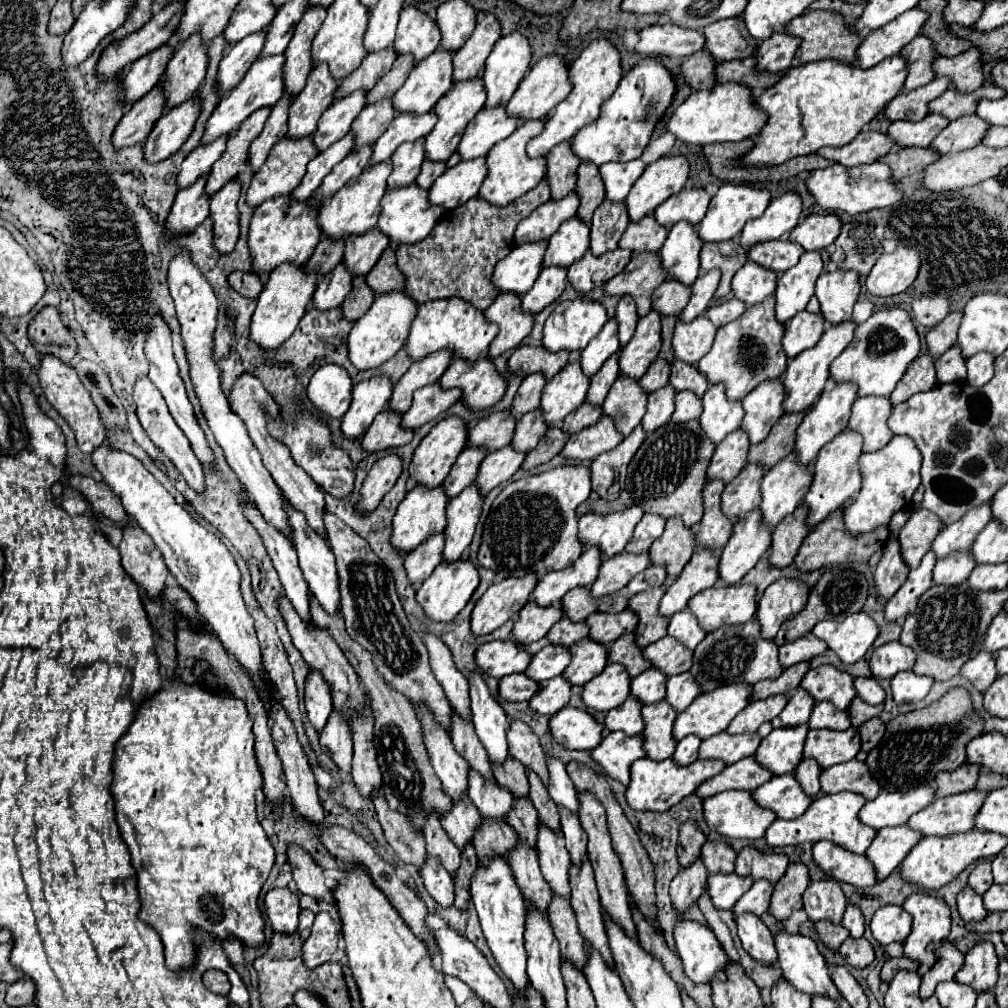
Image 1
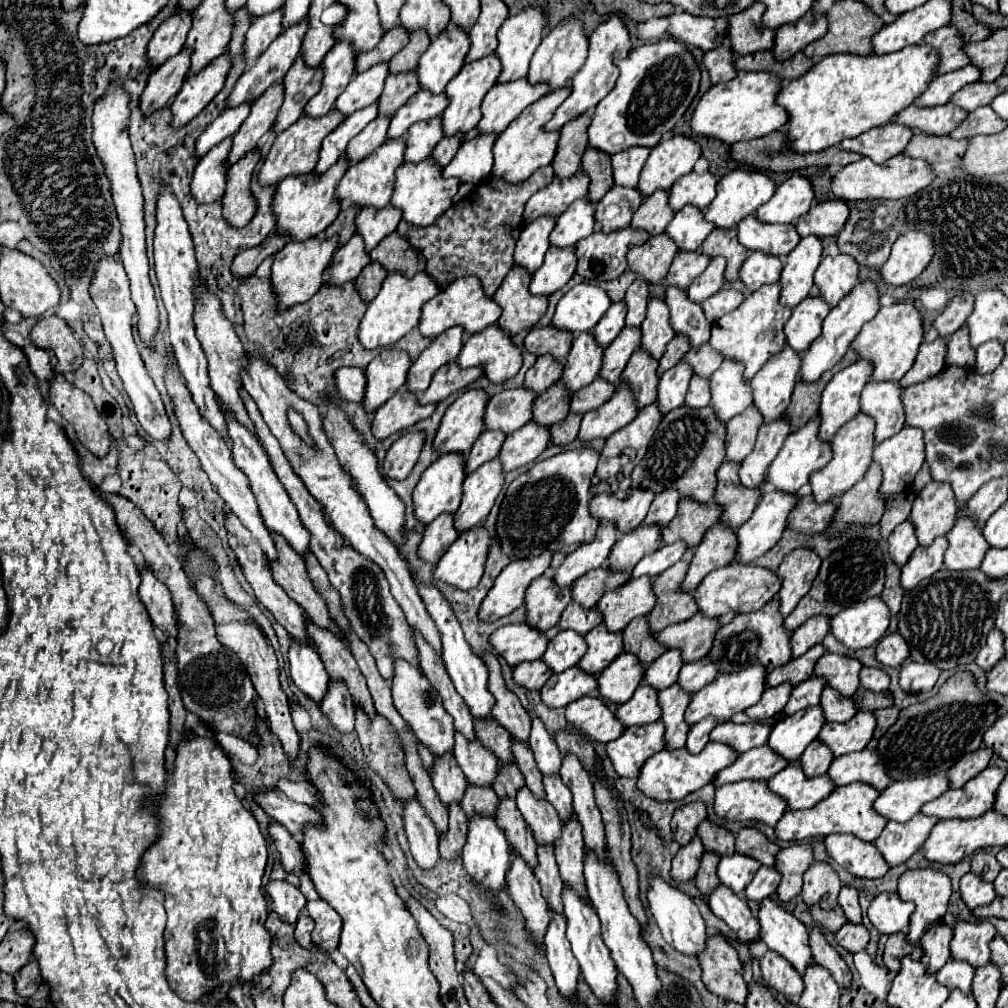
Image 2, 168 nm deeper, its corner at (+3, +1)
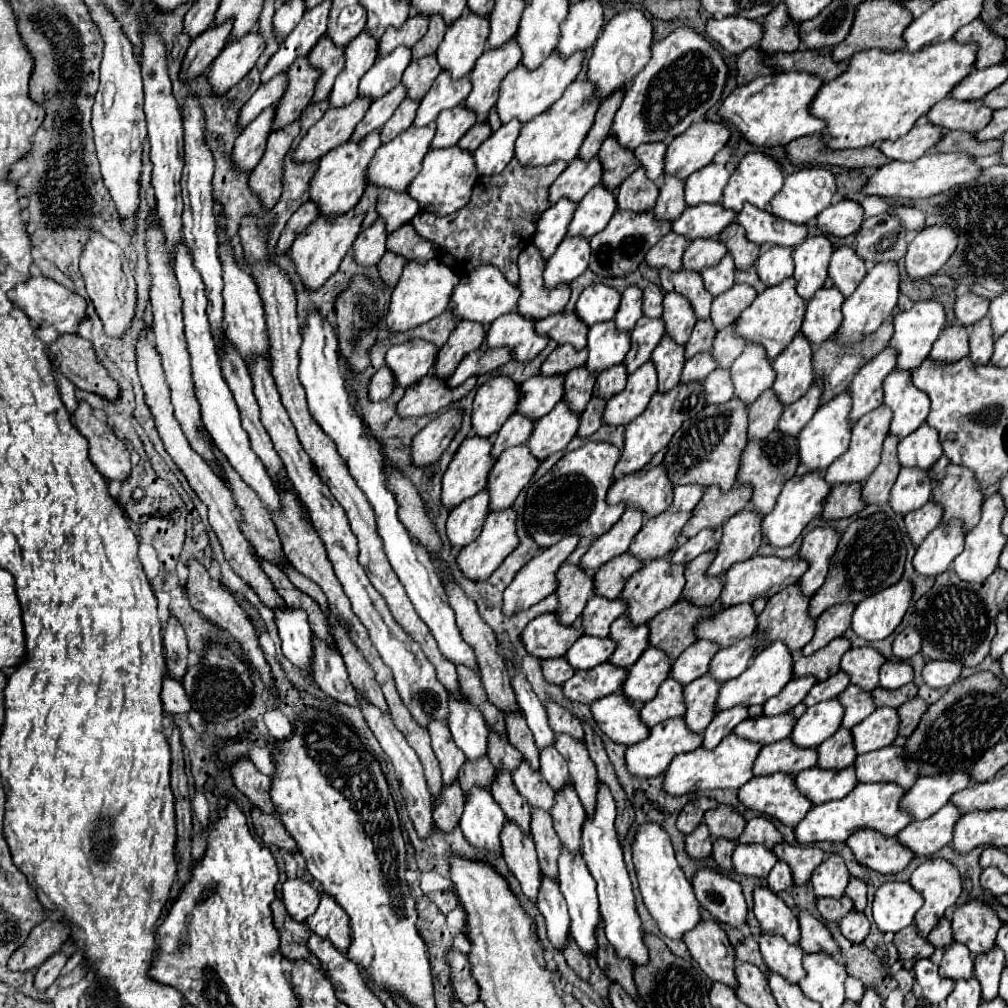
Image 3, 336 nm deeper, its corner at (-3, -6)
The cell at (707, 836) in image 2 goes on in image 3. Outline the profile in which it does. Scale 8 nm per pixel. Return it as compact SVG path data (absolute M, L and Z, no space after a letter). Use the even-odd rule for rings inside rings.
M719 805L717 809L707 811L705 823L713 839L725 837L725 839L737 841L745 829L745 819L739 813L735 813L731 807L725 807L725 805Z

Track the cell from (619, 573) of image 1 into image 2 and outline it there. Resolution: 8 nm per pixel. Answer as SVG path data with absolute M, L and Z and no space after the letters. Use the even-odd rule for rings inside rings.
M641 524L637 532L619 536L617 544L609 554L611 570L631 570L645 554L653 554L661 546L661 526Z

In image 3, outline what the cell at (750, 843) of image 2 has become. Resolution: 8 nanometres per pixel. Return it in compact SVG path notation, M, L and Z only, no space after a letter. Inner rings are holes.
M755 817L755 819L751 819L751 821L745 825L743 835L739 837L739 843L743 843L743 845L763 843L769 851L771 851L777 843L781 843L781 841L783 841L781 833L779 833L779 831L775 829L775 825L773 825L769 819L765 819L765 817Z

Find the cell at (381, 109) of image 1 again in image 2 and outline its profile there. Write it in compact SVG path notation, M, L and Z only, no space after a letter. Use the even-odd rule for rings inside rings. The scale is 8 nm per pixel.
M415 70L389 74L385 80L385 90L379 98L379 114L393 116L417 90L419 90L419 84L417 84Z

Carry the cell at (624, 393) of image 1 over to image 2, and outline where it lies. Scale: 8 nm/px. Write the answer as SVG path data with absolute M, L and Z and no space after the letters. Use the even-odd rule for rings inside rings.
M639 348L633 352L631 360L627 362L627 368L621 374L621 382L625 380L631 386L639 408L653 404L657 400L655 398L657 396L657 384L659 384L657 364L659 364L659 360L655 360L643 348Z

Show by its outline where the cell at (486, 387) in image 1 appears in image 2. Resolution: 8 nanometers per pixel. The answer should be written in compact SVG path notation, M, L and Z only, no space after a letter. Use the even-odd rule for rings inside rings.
M499 326L485 328L477 336L469 336L459 354L459 366L483 366L491 382L503 382L513 378L523 364L521 350L513 342L513 336Z

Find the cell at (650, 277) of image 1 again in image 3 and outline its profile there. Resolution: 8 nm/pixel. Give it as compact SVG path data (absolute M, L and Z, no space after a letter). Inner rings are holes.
M671 231L663 239L659 239L655 247L651 247L651 251L645 255L645 261L651 269L669 269L677 273L681 269L681 257L687 245L687 239L681 239L681 235L675 235Z

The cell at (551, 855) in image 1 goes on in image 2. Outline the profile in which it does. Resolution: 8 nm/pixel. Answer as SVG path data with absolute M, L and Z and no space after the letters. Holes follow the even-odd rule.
M523 786L515 796L517 808L531 826L535 840L539 844L553 844L561 834L561 820L557 810L547 800L537 800L527 786Z

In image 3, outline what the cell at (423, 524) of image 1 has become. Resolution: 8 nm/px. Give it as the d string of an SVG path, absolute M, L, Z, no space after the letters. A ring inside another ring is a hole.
M467 437L447 471L443 473L441 503L445 509L455 509L465 499L477 495L487 485L487 471L493 467L491 441L483 437Z

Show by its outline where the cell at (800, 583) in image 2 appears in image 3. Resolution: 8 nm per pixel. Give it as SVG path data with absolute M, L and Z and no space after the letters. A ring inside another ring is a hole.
M817 527L803 537L797 557L809 563L807 573L799 581L801 593L805 597L813 597L815 591L823 585L837 543L839 543L839 535L829 527Z

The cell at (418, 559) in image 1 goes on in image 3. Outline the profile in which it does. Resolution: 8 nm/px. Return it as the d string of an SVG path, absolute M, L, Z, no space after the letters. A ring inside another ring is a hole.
M479 491L473 499L465 499L459 507L455 507L455 511L449 513L447 537L455 553L459 553L467 543L477 539L487 517L487 503L487 491Z

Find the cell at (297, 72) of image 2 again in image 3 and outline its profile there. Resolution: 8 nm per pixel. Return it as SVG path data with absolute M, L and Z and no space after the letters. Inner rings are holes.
M323 35L323 39L319 39L319 43L311 49L307 59L309 59L309 65L319 69L319 73L321 73L317 79L311 103L321 103L329 97L333 81L339 75L339 71L343 69L343 63L345 63L343 47L335 47L331 43L331 39L327 39L327 35Z

